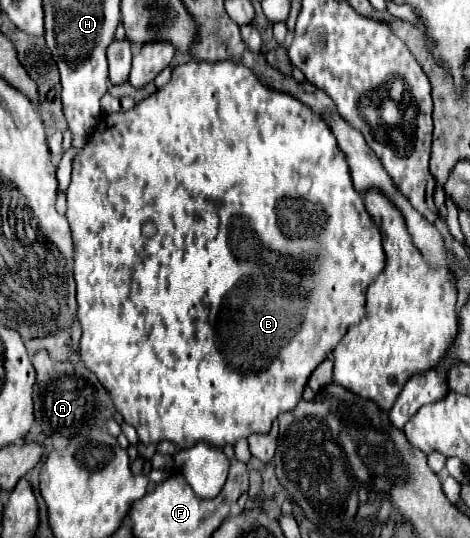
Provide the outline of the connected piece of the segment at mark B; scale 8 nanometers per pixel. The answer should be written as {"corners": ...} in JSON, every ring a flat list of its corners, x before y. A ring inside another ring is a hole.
{"corners":[[230,60,180,64,172,70,172,80,164,88,138,102,132,110,102,116,88,144,72,162,72,182,66,196,82,324,80,356,86,368,106,386,118,412,136,428,142,442,170,440,180,448,190,448,204,440,222,448,254,432,268,432,278,414,298,404,316,364,332,352,350,326,362,320,368,286,386,264,380,230,366,212,362,196,352,188,348,162,344,162,344,152,340,152,328,124,294,96,264,88,250,68],[144,224,152,224,156,234,146,238,142,234]]}

